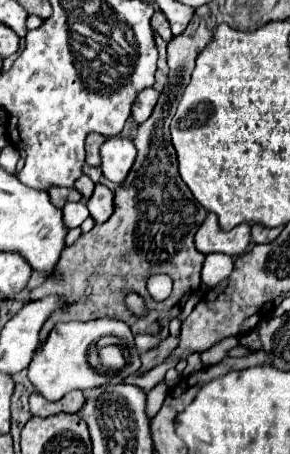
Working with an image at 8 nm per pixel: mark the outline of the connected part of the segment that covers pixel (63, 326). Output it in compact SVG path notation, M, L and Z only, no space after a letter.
M104 318L104 320L92 320L92 322L58 322L50 330L48 338L40 344L40 348L32 356L32 362L28 366L28 378L30 378L30 382L50 402L60 400L66 392L76 390L76 388L90 390L90 388L106 384L112 374L98 372L98 370L94 370L88 364L88 348L92 344L96 344L98 338L108 336L108 334L118 336L118 338L122 338L126 342L126 346L130 350L130 364L126 364L126 376L134 374L140 368L140 358L138 358L138 352L136 352L136 346L134 346L134 336L132 336L130 328L122 320Z

